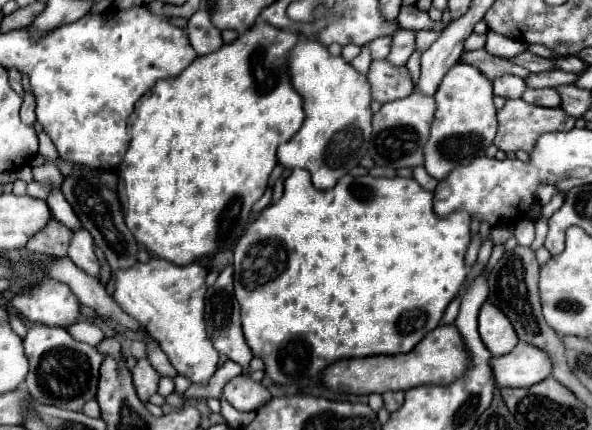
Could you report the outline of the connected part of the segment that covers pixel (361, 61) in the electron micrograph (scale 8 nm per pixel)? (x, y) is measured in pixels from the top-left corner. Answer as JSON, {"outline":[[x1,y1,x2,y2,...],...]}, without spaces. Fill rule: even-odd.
{"outline":[[366,44,362,46,362,52,350,62,358,72,362,72,362,74,366,74,368,72,368,66,370,66,370,62,372,62,372,56,370,56,370,50,366,48]]}

